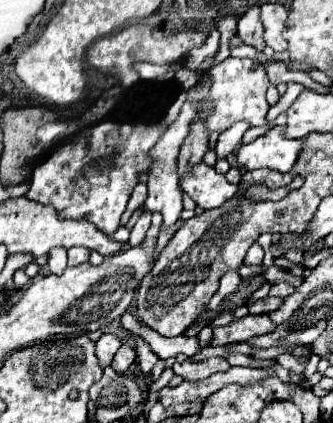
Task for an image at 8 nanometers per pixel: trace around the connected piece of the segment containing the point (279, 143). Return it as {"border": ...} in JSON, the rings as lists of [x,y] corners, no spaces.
{"border":[[[277,125],[269,129],[265,135],[257,137],[249,145],[241,145],[237,151],[237,161],[247,169],[275,169],[275,171],[291,171],[299,153],[303,149],[303,139],[285,137],[285,125]]]}

